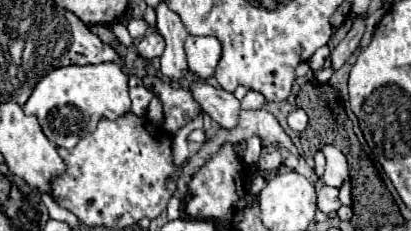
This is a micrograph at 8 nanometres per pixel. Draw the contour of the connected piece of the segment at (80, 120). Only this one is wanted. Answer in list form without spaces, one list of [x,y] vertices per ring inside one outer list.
[[[116,63],[98,65],[68,65],[48,73],[32,91],[24,105],[28,115],[36,115],[44,135],[58,147],[72,149],[86,137],[100,117],[116,119],[130,111],[128,73]]]

